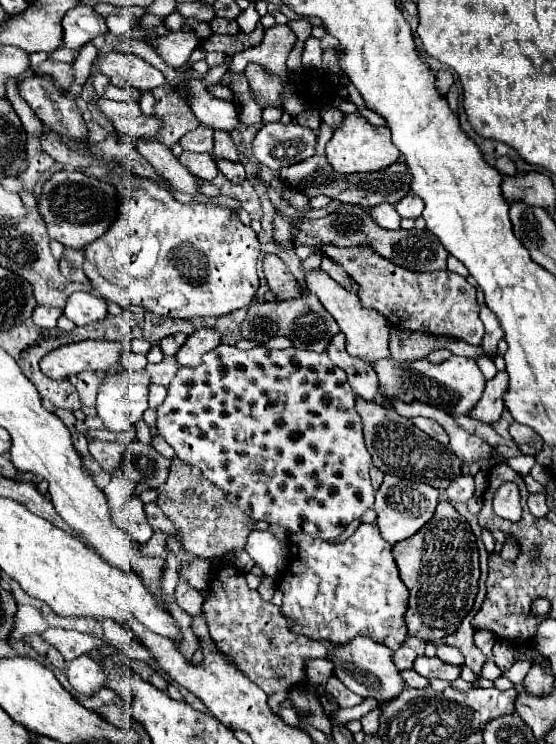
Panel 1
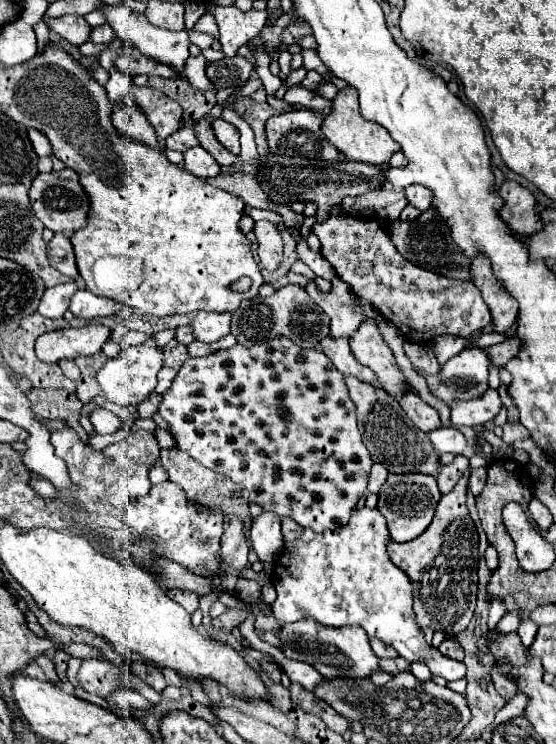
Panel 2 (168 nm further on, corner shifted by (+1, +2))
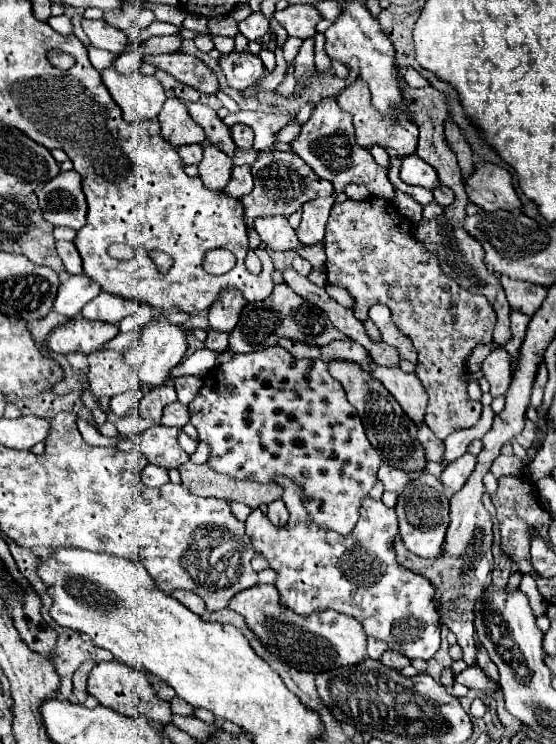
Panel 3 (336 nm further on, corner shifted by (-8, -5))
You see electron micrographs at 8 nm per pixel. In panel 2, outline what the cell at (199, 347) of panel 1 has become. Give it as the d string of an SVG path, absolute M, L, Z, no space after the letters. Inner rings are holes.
M201 311L193 317L193 333L199 341L205 343L213 343L217 339L221 339L223 335L229 333L229 313L209 313L209 311Z

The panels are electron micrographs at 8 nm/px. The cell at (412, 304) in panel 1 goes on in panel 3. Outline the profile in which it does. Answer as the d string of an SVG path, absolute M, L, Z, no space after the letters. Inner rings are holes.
M368 198L362 202L346 200L342 204L334 204L330 210L330 218L326 222L326 276L330 284L338 284L350 290L350 294L356 298L356 318L366 320L368 308L372 304L386 304L392 310L392 320L396 326L412 340L416 352L418 352L418 368L416 374L424 384L424 390L428 394L428 406L426 406L426 424L432 428L432 432L446 440L454 430L474 426L478 416L482 414L480 402L474 402L468 398L466 384L462 376L468 372L466 358L470 356L472 348L478 344L492 342L492 330L496 324L496 312L492 304L480 296L472 294L454 280L446 278L442 270L438 268L438 260L426 252L412 236L410 236L410 222L398 214L394 204L386 204L386 200Z

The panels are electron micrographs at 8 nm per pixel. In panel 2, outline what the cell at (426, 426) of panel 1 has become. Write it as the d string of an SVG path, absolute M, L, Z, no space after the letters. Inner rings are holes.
M441 427L429 433L429 439L437 453L465 453L467 451L467 439L461 431L451 429L451 427Z

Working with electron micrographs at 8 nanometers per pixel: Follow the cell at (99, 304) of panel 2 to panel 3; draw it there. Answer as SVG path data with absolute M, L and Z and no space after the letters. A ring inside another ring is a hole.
M102 292L82 308L82 316L86 320L118 324L122 318L130 316L138 306L140 304L134 304L134 300L118 300L118 296L106 296Z

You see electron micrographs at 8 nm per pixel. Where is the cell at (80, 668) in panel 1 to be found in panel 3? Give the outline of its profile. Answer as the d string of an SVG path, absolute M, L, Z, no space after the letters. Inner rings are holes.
M98 662L88 678L88 694L96 696L102 706L112 708L130 718L146 716L148 720L156 720L156 722L170 722L172 718L170 704L158 698L158 694L146 680L146 674L136 668L128 668L126 664L120 662Z

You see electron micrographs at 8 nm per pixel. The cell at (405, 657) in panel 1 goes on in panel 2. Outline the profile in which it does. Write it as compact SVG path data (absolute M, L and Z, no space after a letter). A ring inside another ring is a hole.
M373 637L369 643L371 643L371 647L373 647L373 653L375 653L377 657L381 657L381 659L397 657L397 651L395 651L393 647L389 647L389 645L383 645L383 643L381 643L381 641L377 641L375 637Z

